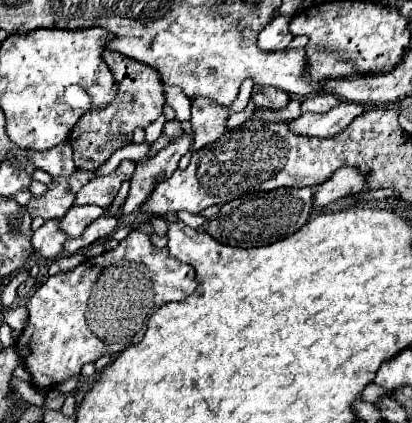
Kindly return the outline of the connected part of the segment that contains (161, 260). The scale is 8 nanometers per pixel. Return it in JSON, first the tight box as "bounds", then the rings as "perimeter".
{"bounds":[16,230,196,390],"perimeter":[[[132,230],[116,250],[104,252],[90,260],[92,262],[84,262],[70,272],[50,276],[28,302],[28,324],[22,330],[16,348],[24,366],[32,374],[32,382],[38,384],[40,390],[52,390],[58,382],[80,376],[80,368],[86,362],[96,362],[104,354],[120,354],[130,344],[138,344],[146,332],[154,304],[160,308],[168,302],[184,300],[196,290],[194,268],[172,258],[166,248],[154,248],[148,240],[148,234],[140,230]]]}

